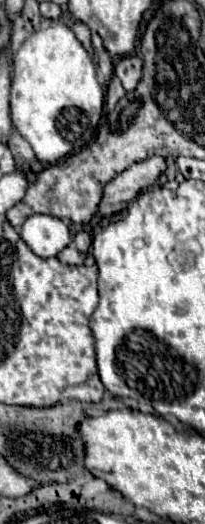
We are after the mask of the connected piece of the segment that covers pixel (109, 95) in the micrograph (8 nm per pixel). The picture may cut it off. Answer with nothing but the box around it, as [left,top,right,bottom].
[105,77,126,111]

